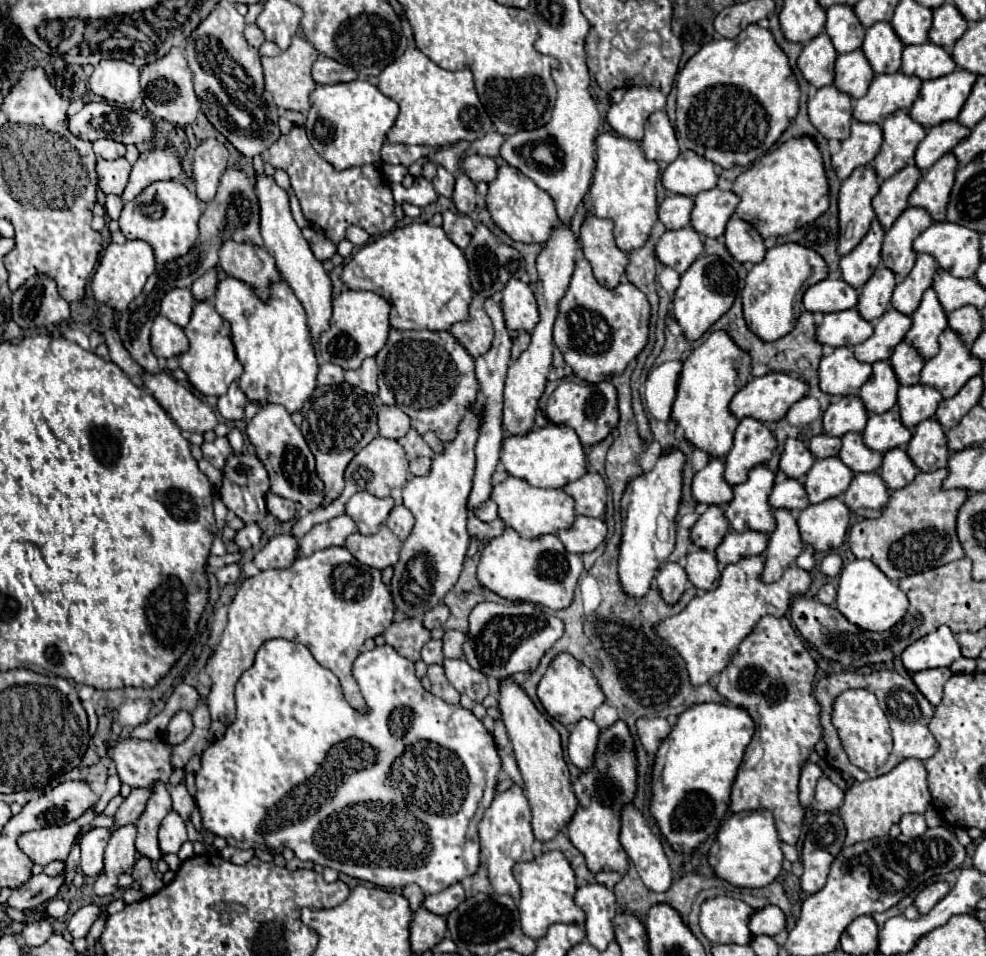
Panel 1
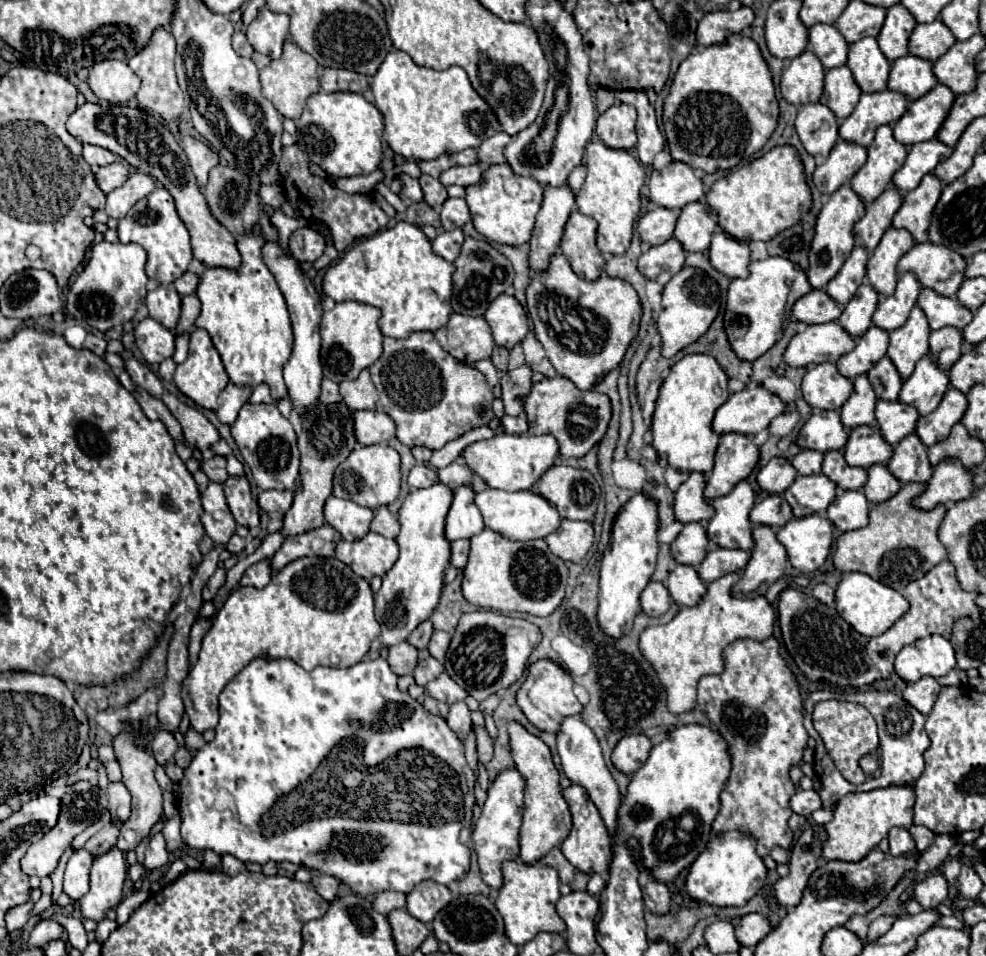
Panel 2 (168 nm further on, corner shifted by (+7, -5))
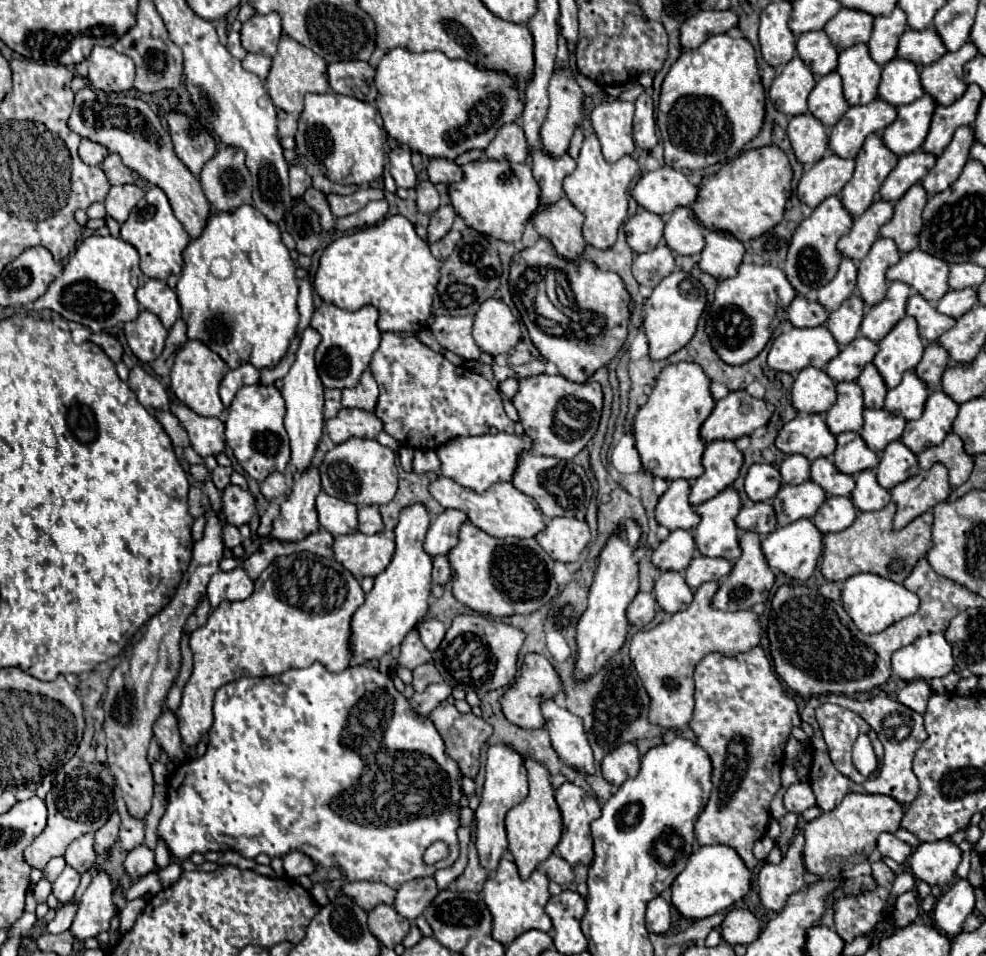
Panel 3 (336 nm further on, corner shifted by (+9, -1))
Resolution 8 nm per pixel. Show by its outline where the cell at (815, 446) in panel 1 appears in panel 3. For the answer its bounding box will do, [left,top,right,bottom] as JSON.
[779,454,811,484]

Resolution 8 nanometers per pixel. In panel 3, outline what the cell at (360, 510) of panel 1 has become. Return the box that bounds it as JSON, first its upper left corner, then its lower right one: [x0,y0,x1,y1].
[317,492,357,536]

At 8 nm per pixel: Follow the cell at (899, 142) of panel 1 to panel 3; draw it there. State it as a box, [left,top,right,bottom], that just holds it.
[841,134,897,216]

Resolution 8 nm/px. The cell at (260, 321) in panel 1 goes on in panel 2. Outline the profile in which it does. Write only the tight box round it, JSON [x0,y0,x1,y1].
[195,232,293,400]

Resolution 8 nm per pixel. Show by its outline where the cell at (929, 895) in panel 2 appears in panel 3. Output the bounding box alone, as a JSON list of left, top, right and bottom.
[911,840,961,888]

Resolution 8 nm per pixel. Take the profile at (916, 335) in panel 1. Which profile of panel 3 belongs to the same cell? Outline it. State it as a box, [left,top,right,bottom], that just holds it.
[873,316,925,388]

